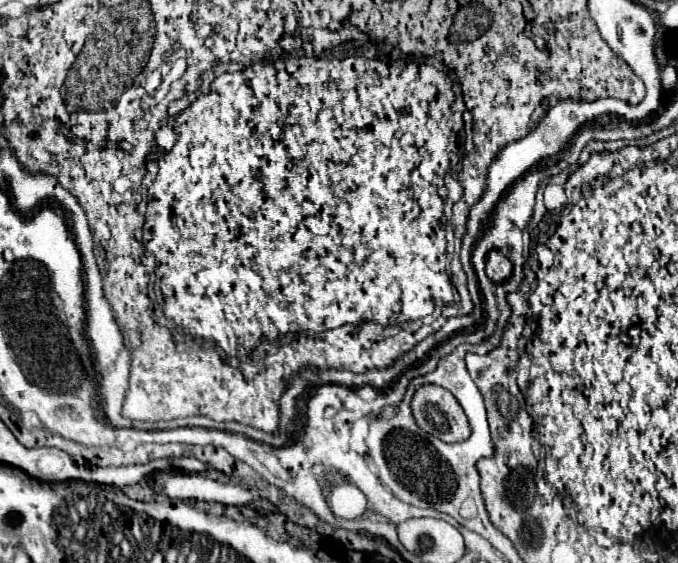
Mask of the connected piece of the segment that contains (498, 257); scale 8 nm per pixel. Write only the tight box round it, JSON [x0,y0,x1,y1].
[486,250,512,284]

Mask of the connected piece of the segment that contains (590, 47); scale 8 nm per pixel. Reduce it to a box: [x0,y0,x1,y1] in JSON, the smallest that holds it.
[576,32,644,104]

